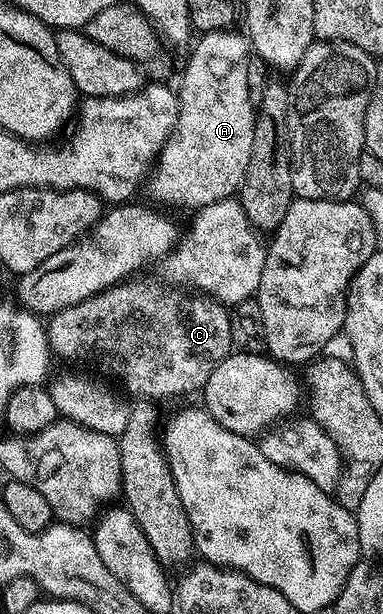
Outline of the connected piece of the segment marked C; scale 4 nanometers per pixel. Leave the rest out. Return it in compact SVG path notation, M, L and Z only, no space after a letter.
M129 278L116 284L113 288L108 288L96 296L86 298L78 306L70 306L61 312L53 312L47 317L46 327L48 329L48 346L52 349L53 357L57 361L65 360L68 364L81 364L89 373L97 377L109 376L112 380L117 380L126 391L132 396L137 396L140 402L161 402L160 400L172 400L175 396L188 396L191 392L199 393L210 382L210 374L214 374L214 368L218 362L222 362L234 351L234 341L232 339L232 318L229 309L220 301L215 300L199 290L189 290L187 287L175 288L172 284L163 284L160 280L140 280L141 278Z

